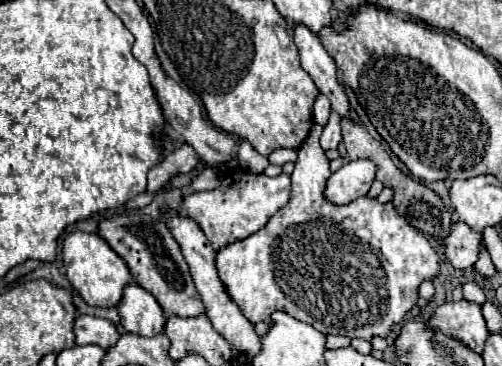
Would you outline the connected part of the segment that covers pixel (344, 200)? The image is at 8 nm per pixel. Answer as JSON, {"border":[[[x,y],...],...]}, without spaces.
{"border":[[[350,160],[328,178],[326,196],[334,204],[348,204],[366,196],[376,180],[376,164],[368,160]]]}

